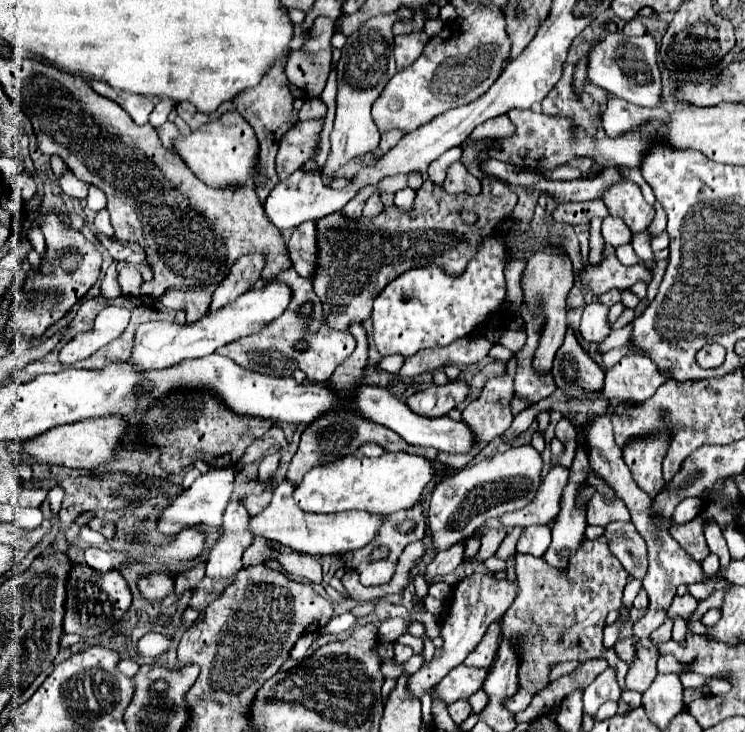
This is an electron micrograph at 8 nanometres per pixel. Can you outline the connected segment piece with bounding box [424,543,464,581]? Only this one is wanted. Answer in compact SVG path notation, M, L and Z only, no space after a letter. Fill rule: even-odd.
M460 543L452 545L448 551L438 553L438 557L434 557L434 561L424 569L426 581L432 581L436 577L444 577L448 573L454 573L456 567L462 563L462 559L464 559L464 551L462 551Z

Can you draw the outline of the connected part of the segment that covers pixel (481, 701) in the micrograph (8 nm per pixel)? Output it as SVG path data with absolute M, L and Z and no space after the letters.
M478 691L478 693L474 693L474 695L468 697L468 703L470 703L470 707L472 707L472 713L480 713L480 711L486 707L488 697L484 695L484 691Z

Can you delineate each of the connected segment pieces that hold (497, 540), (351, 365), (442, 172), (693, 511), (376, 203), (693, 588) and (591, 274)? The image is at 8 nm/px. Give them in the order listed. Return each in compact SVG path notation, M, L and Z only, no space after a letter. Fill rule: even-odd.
M491 528L489 531L483 535L480 539L481 546L478 551L478 555L474 555L472 559L464 559L464 565L466 563L474 563L474 561L486 560L492 557L502 541L506 537L506 532L503 528Z
M354 321L348 331L356 339L356 349L344 363L336 367L330 377L330 385L342 385L342 389L346 389L346 385L358 385L358 381L364 381L364 371L368 367L368 335L364 325Z
M454 147L454 149L448 149L442 157L438 157L438 161L434 161L434 165L430 165L428 169L428 179L434 181L434 185L442 187L442 181L446 179L446 169L458 161L462 155L462 149L460 147Z
M686 497L680 501L680 505L674 511L674 523L686 523L692 521L702 511L702 499L700 497Z
M374 193L364 205L364 215L366 217L378 217L378 213L382 213L382 209L384 209L384 205L382 205L381 195Z
M718 576L705 583L689 584L687 586L688 593L697 600L705 599L712 594L714 586L723 580L724 578L722 576Z
M604 245L602 261L598 265L586 263L580 271L582 289L588 289L592 295L602 295L612 287L626 289L632 287L636 281L650 281L650 279L652 273L646 271L642 265L632 265L632 267L622 265L616 259L614 249L610 245Z

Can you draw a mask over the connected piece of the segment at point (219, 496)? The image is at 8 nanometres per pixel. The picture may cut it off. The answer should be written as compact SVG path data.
M208 467L206 473L202 473L194 483L192 487L184 489L182 495L178 495L160 515L160 525L158 525L158 531L164 533L164 535L172 535L172 533L178 533L182 531L184 527L190 527L190 525L206 525L206 527L216 527L218 523L222 523L222 517L224 517L224 509L228 507L230 503L230 495L232 495L232 487L236 483L236 467L230 467L230 469L214 469L214 467Z

